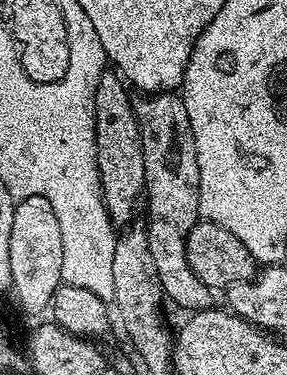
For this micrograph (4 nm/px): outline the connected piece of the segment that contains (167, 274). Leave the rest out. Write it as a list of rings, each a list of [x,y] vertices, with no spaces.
[[[143,93],[134,100],[135,116],[139,122],[139,136],[145,157],[145,207],[149,253],[153,253],[153,266],[161,281],[161,289],[187,313],[206,311],[212,306],[212,288],[206,287],[193,273],[187,260],[185,247],[193,225],[200,222],[199,170],[197,145],[189,125],[189,113],[182,98],[175,93]]]

